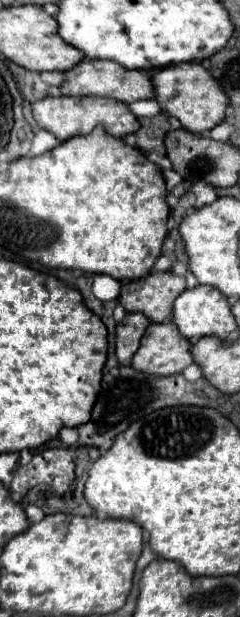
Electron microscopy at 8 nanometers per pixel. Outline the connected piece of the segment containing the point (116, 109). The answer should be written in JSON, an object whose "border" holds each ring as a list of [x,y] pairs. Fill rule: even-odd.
{"border":[[[49,96],[43,100],[37,100],[31,104],[33,118],[39,128],[51,132],[57,140],[67,140],[73,136],[87,136],[91,134],[99,124],[103,130],[115,138],[123,138],[127,134],[133,134],[139,128],[139,120],[127,110],[127,104],[111,100],[111,98],[71,98],[71,96]],[[127,112],[129,112],[129,126],[127,126]]]}

